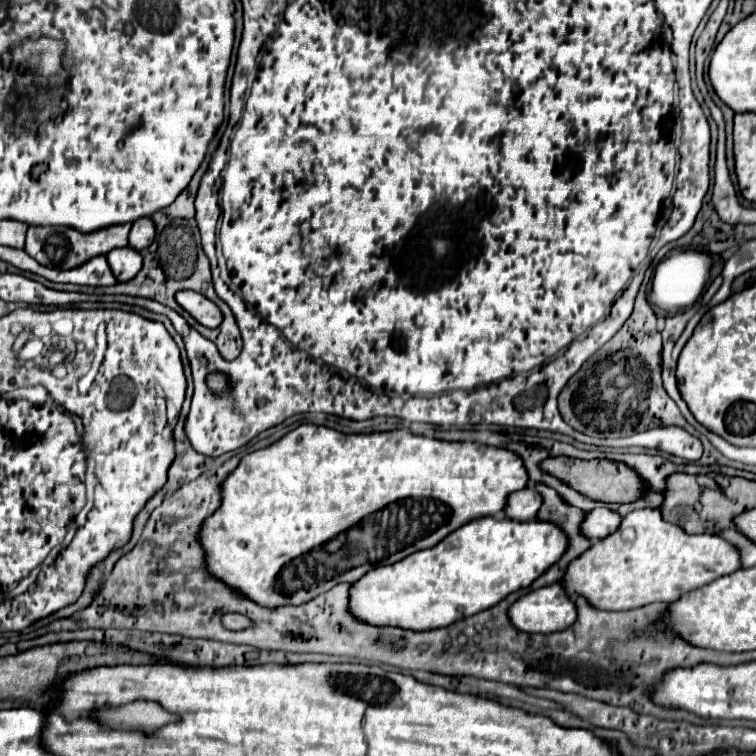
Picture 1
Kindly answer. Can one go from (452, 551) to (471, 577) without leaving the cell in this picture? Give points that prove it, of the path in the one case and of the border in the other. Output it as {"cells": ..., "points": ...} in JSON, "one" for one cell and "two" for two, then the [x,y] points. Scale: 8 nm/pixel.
{"cells":"one","points":[[462,565]]}

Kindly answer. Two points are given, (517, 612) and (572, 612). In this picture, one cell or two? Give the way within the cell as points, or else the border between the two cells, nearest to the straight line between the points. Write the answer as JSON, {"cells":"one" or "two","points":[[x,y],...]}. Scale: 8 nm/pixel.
{"cells":"one","points":[[571,609]]}

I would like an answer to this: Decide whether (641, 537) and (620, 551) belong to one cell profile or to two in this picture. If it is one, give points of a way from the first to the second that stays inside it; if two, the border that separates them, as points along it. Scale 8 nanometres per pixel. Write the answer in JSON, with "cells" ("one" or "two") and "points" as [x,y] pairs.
{"cells":"one","points":[[627,552]]}

